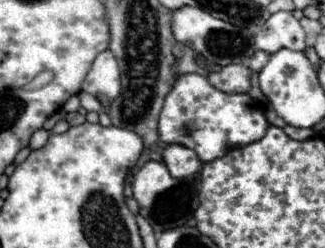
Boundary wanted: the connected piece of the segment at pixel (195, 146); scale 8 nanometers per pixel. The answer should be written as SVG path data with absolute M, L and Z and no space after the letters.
M191 73L179 77L169 95L165 97L165 105L159 117L159 139L169 145L185 145L193 149L203 163L207 163L225 155L233 147L255 143L265 135L267 127L269 123L263 109L247 93L223 93L211 87L207 77Z

